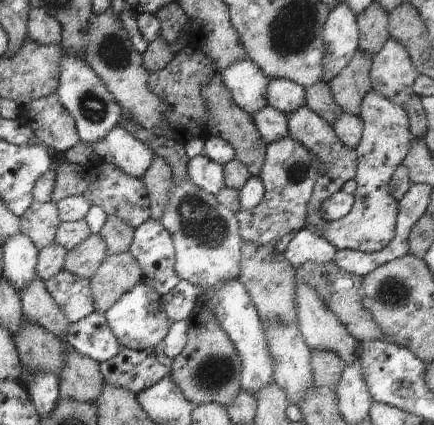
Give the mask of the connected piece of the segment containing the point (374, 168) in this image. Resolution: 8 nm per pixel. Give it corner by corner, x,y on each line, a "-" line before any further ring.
368,91
360,103
359,119
362,121
362,139
356,145
357,187
352,210
338,221
328,222
328,227
318,235
334,245
336,250
352,249
371,254
381,251
394,238
398,216
398,201
390,195
389,181
398,166
408,155
414,140
409,131
409,118
402,106
392,103
378,91

